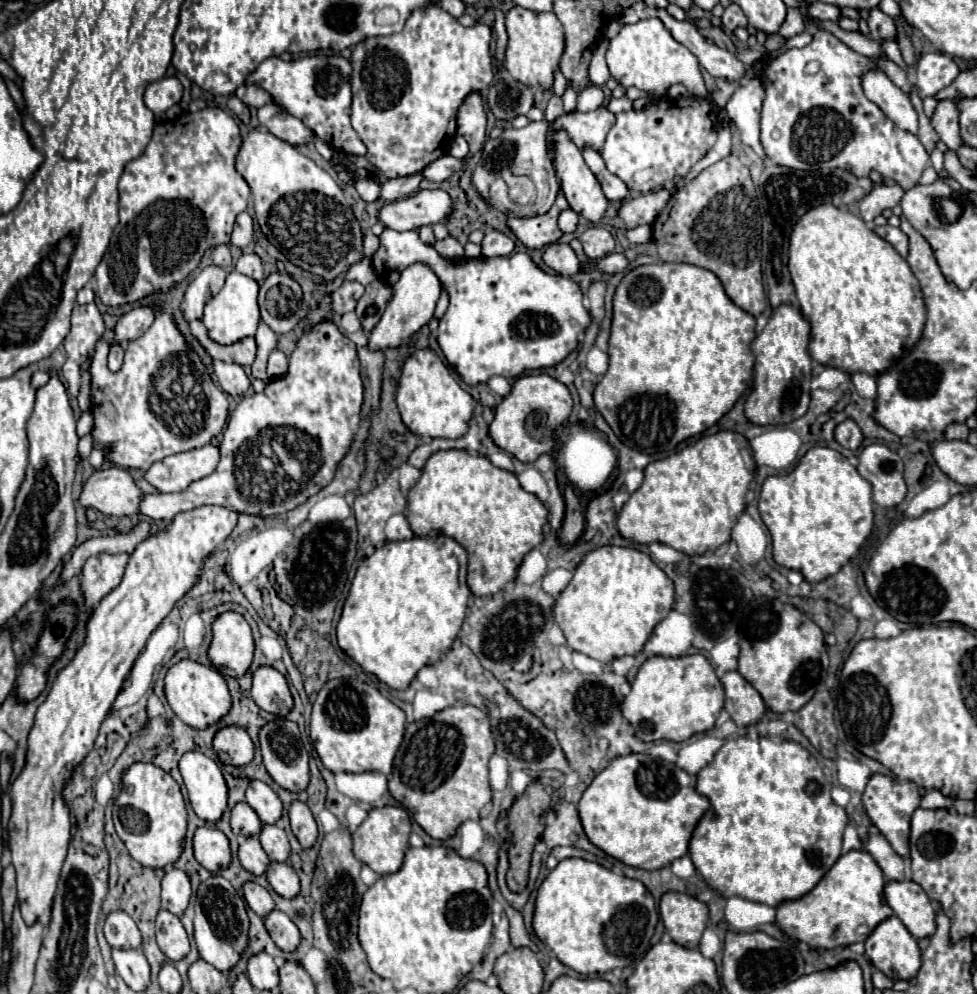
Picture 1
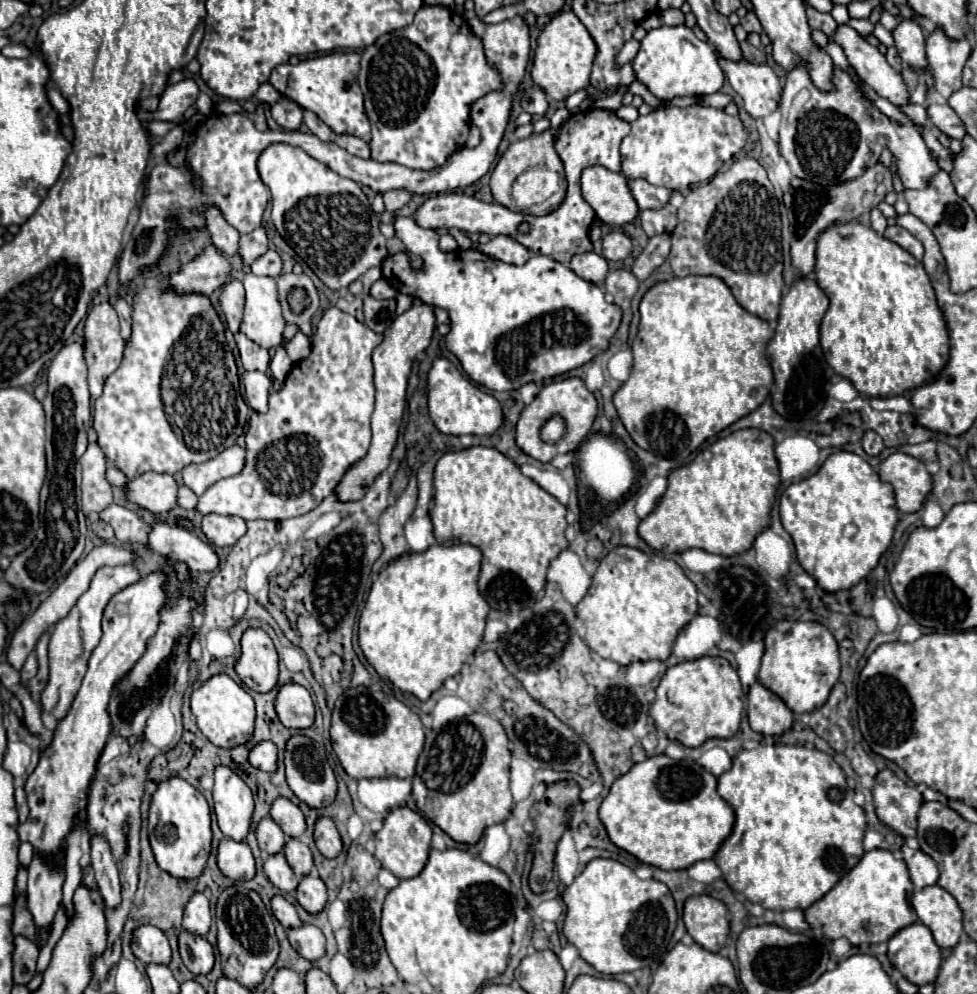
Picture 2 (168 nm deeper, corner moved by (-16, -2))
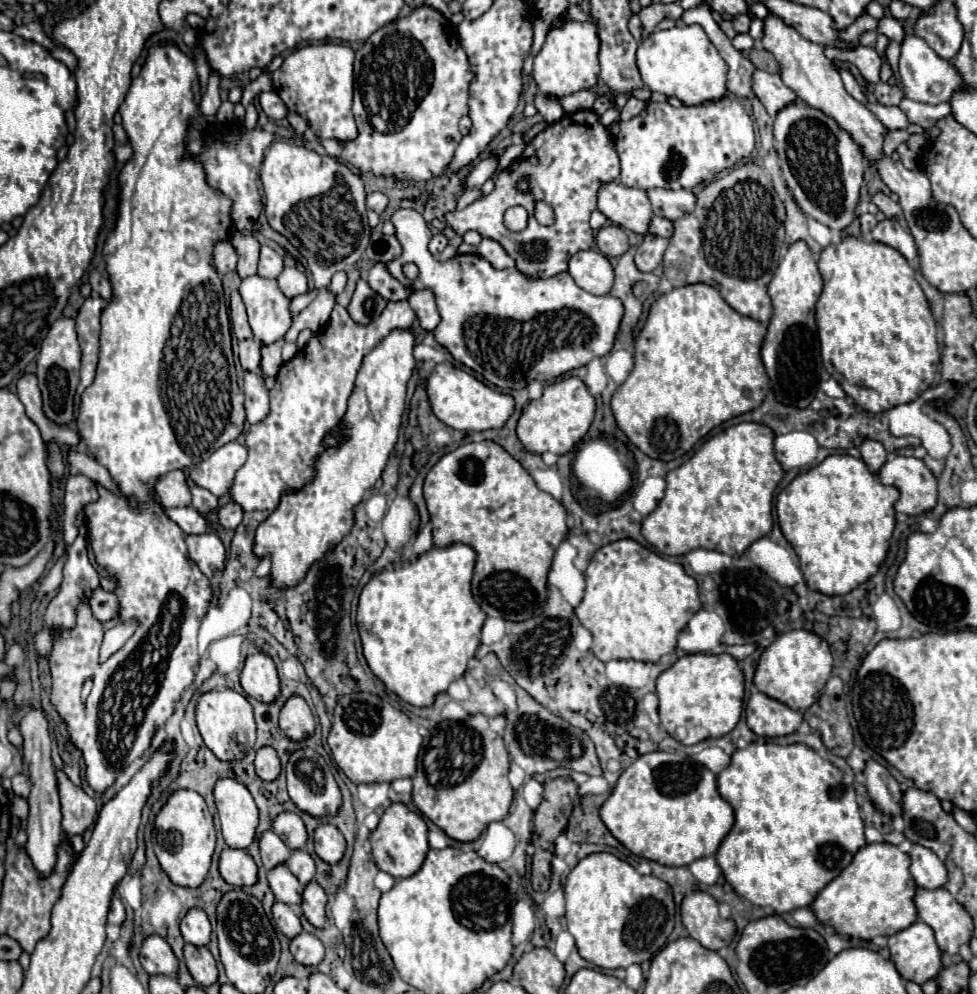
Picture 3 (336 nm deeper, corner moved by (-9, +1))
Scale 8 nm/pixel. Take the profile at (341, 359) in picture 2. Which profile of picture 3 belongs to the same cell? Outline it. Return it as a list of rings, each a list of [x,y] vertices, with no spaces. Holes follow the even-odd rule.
[[[407,300],[389,302],[381,318],[367,326],[355,324],[347,310],[335,304],[329,322],[311,336],[307,346],[299,350],[295,358],[281,366],[275,388],[269,392],[269,414],[247,428],[245,446],[249,458],[245,466],[237,470],[227,492],[229,498],[245,512],[273,512],[283,494],[299,492],[311,484],[315,478],[315,462],[325,452],[325,436],[341,428],[363,356],[393,328],[409,328],[413,320],[415,312]]]

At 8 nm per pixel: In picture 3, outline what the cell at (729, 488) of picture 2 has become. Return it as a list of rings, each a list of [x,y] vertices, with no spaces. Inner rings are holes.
[[[741,422],[703,442],[691,460],[665,476],[665,498],[649,516],[643,518],[641,524],[641,534],[645,536],[645,540],[667,556],[681,556],[695,548],[709,548],[735,556],[743,554],[753,540],[767,536],[773,526],[773,492],[785,474],[781,464],[775,460],[773,438],[773,430],[765,424]]]

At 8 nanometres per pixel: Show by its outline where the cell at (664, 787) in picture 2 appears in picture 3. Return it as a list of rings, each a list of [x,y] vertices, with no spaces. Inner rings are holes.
[[[649,752],[639,756],[629,768],[623,770],[609,798],[599,808],[601,820],[607,830],[633,854],[655,860],[665,866],[687,866],[697,858],[713,856],[721,840],[733,826],[733,808],[717,792],[717,778],[703,764],[693,762],[687,754],[681,756],[679,776],[679,754],[677,752]]]

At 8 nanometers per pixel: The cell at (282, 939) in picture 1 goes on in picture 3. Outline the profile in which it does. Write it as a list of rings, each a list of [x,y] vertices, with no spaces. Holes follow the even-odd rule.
[[[301,932],[291,940],[291,952],[295,960],[305,966],[317,966],[325,956],[321,940],[309,932]]]

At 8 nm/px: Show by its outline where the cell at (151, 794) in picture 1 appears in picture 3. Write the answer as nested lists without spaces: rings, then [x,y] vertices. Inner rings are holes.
[[[175,790],[155,816],[151,842],[155,856],[171,882],[177,886],[197,888],[209,872],[211,856],[215,850],[213,816],[209,814],[205,800],[193,790]]]

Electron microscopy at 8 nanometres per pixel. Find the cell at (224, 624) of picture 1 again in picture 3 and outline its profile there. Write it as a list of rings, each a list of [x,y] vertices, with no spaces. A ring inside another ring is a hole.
[[[265,652],[249,654],[241,670],[241,686],[251,698],[271,702],[279,694],[279,680],[273,658]]]

